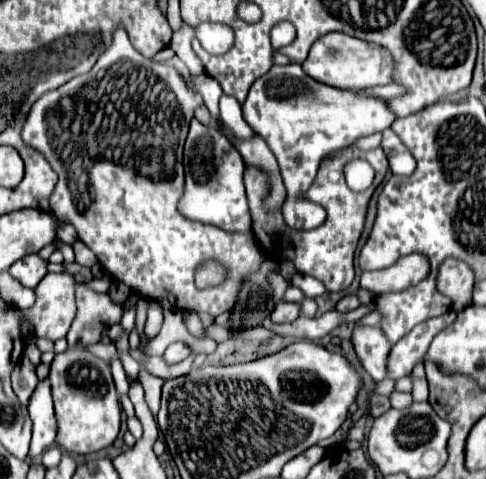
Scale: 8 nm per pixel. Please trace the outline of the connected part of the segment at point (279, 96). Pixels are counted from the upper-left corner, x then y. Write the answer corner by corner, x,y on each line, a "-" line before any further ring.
274,65
266,75
256,79
248,91
242,111
246,123
258,135
266,137
266,143
276,153
284,187
288,191
284,217
290,227
302,231
314,229
326,219
326,211
322,207
302,201
302,193
312,185
322,157
352,145
360,137
382,133
396,121
394,111
384,99
324,85
308,77
300,65

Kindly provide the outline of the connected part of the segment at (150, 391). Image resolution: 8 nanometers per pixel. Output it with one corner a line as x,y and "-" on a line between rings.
140,365
138,379
140,379
140,383
142,383
144,391
146,391
146,403
148,403
150,411
156,415
156,413
158,413
158,409
160,409
161,390
164,379
154,377
152,373
148,373
148,371
144,369
144,365

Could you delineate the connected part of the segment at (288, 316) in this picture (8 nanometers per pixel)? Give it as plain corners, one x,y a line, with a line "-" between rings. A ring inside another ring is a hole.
280,301
276,309
272,311
272,323
292,323
300,315
300,305
298,303
286,303

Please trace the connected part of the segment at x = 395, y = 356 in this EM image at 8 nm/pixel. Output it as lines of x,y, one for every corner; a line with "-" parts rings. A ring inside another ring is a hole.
450,311
442,317
428,319
420,325
416,325
406,337
402,337
402,341
398,341
398,345
394,345
390,351
390,361
388,361
390,379
408,377
418,363
424,363
424,357
426,357
426,351
428,351
432,339
446,325
450,325
454,321
454,317
456,317
456,313

